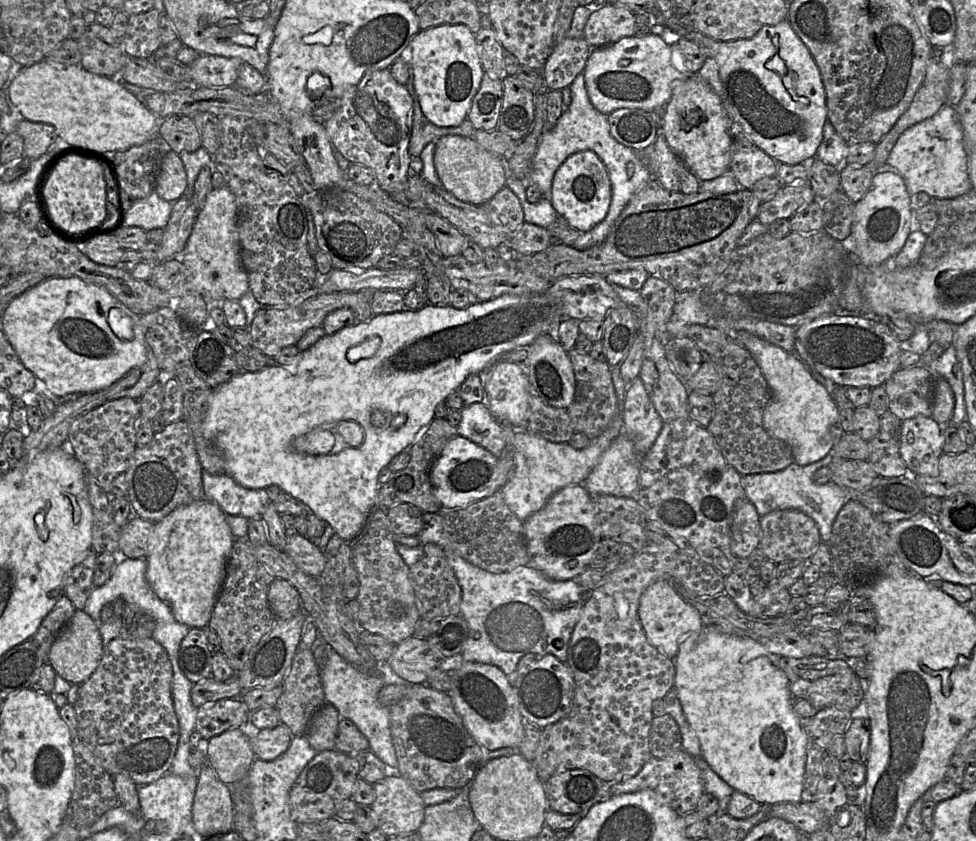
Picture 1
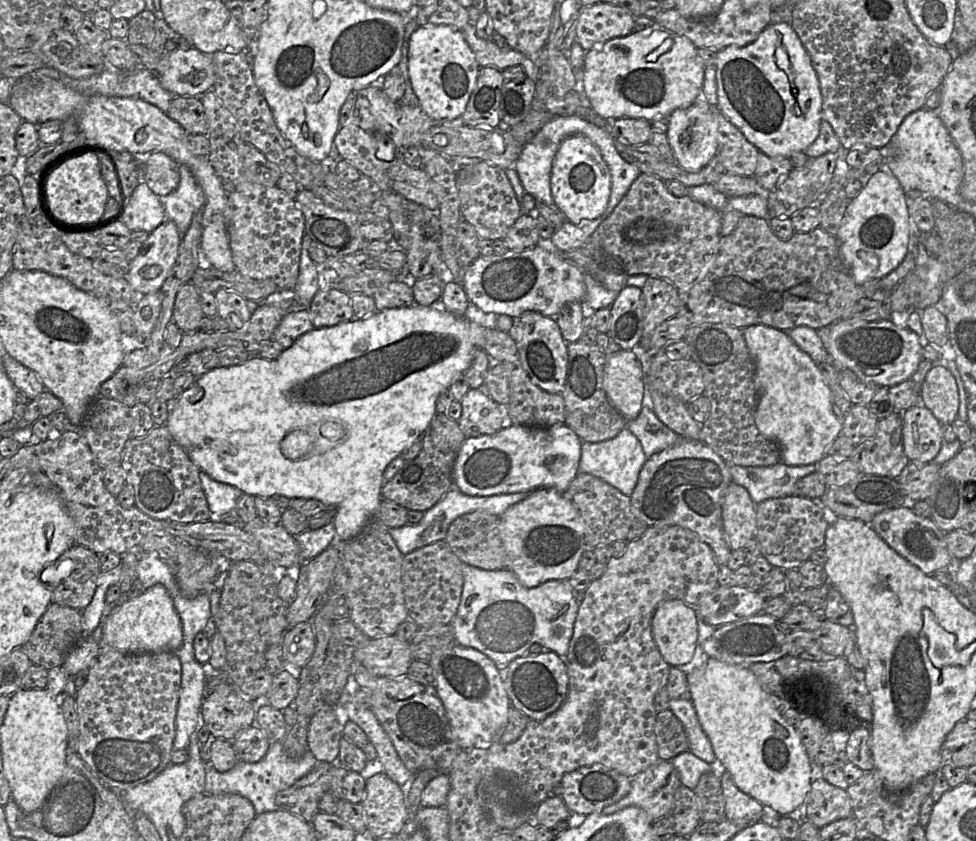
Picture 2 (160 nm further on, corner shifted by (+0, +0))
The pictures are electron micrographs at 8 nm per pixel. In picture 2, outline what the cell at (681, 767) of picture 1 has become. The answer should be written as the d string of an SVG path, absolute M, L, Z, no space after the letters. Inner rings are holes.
M669 760L656 763L631 777L629 793L619 801L602 809L604 815L613 814L626 807L639 807L652 822L670 814L674 795L681 786L678 773Z

